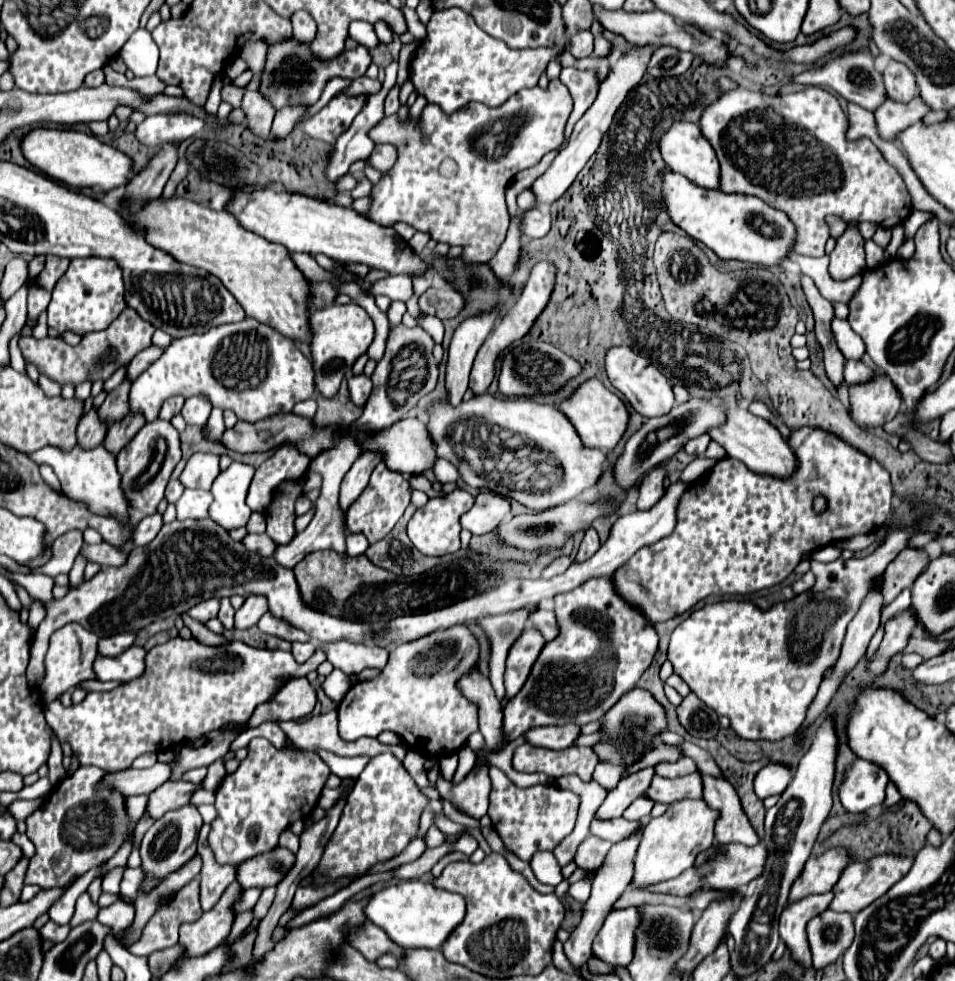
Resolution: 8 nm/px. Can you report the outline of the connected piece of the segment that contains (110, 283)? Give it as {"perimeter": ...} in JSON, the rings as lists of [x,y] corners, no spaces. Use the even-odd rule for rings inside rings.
{"perimeter":[[[99,257],[75,259],[71,261],[67,273],[53,287],[53,299],[47,307],[47,325],[61,333],[71,331],[81,337],[93,331],[103,331],[127,307],[123,293],[123,273],[115,261],[103,261]]]}

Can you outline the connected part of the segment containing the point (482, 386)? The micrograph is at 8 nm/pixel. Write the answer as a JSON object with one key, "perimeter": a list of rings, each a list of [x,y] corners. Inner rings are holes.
{"perimeter":[[[539,261],[533,271],[531,271],[531,277],[529,281],[525,283],[517,303],[513,305],[513,309],[509,309],[503,319],[499,321],[499,325],[493,327],[493,331],[489,333],[489,337],[485,339],[485,343],[481,345],[477,357],[475,357],[475,363],[473,363],[473,371],[471,371],[471,383],[469,387],[473,389],[473,393],[485,393],[487,387],[491,385],[493,377],[495,377],[495,363],[499,359],[499,355],[513,343],[513,341],[519,341],[523,339],[529,331],[531,331],[531,325],[537,321],[539,313],[543,313],[543,309],[547,307],[547,301],[551,297],[551,289],[555,285],[555,263],[551,261]]]}

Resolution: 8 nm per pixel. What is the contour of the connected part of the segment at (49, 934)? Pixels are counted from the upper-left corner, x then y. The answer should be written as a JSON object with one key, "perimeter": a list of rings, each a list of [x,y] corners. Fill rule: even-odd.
{"perimeter":[[[49,921],[49,923],[45,923],[45,925],[39,929],[39,933],[43,935],[43,939],[49,939],[49,941],[53,941],[53,943],[59,943],[59,941],[63,941],[63,939],[67,937],[69,929],[71,929],[69,925],[57,925],[57,923]]]}

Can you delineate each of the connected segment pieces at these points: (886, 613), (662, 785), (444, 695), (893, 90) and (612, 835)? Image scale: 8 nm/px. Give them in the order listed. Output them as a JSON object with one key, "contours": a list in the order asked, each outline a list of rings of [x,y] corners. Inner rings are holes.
{"contours":[[[[907,587],[907,589],[903,589],[885,609],[883,609],[881,614],[881,623],[879,628],[883,628],[889,617],[891,615],[895,615],[895,613],[901,613],[901,611],[905,611],[907,607],[911,605],[911,587]]],[[[691,773],[677,779],[665,779],[655,775],[649,789],[643,793],[643,797],[655,801],[655,803],[673,803],[679,799],[701,799],[703,797],[703,785],[699,773]]],[[[465,623],[453,625],[449,629],[437,629],[415,641],[397,645],[393,651],[389,651],[389,661],[381,669],[381,673],[375,679],[355,683],[341,701],[337,709],[339,735],[345,741],[357,741],[361,737],[379,737],[379,733],[383,731],[393,731],[403,739],[403,743],[423,753],[425,757],[443,757],[459,751],[467,743],[469,735],[479,729],[479,715],[475,713],[475,705],[471,705],[471,701],[467,701],[467,697],[459,693],[457,681],[459,677],[463,677],[463,673],[471,673],[471,669],[475,669],[477,665],[479,643]]],[[[889,61],[885,73],[885,89],[887,93],[895,99],[895,101],[911,101],[915,97],[915,77],[909,71],[907,65],[899,63],[899,61]]],[[[617,817],[611,821],[593,819],[591,833],[601,839],[607,839],[611,843],[619,843],[619,841],[623,841],[623,837],[629,837],[631,833],[635,833],[635,829],[639,829],[641,825],[643,825],[643,821],[627,821],[623,817]]]]}

